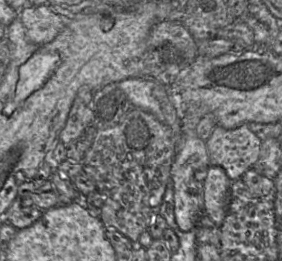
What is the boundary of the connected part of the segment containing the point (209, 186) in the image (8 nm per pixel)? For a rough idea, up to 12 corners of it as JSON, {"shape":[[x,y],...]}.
{"shape":[[220,166],[203,181],[205,214],[220,227],[232,181]]}

